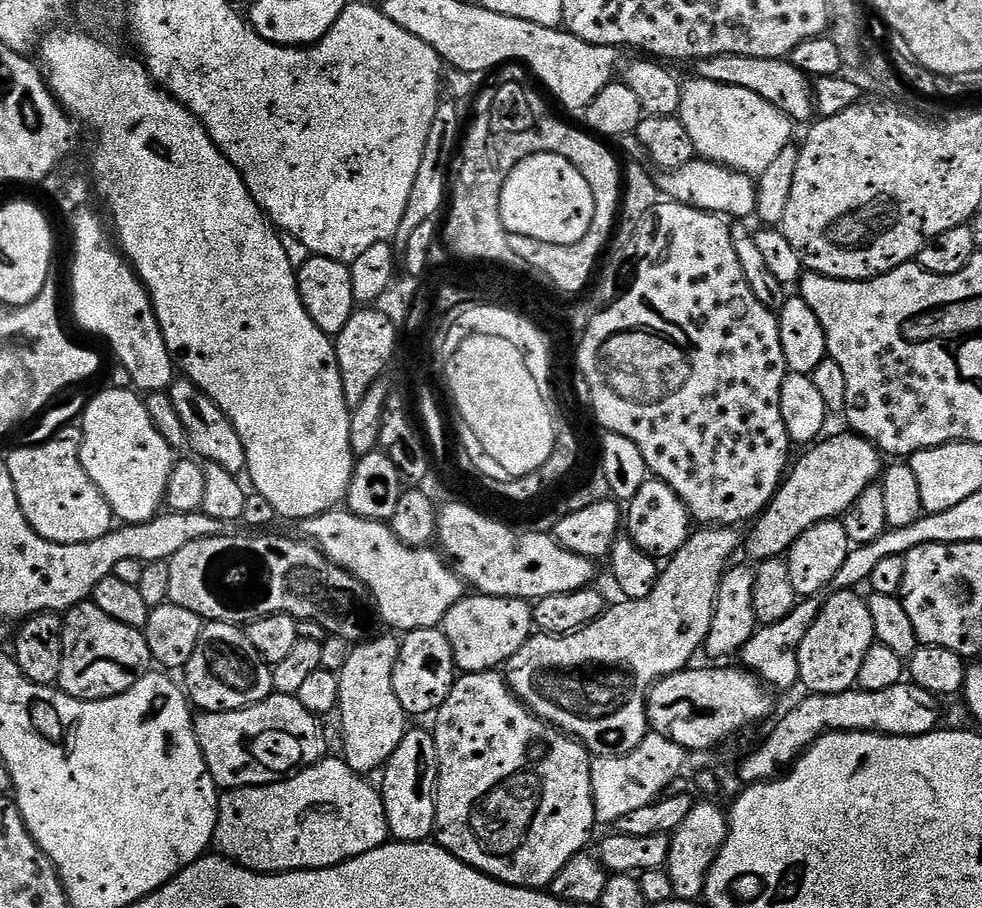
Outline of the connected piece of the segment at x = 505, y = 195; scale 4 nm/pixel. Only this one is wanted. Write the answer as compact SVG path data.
M534 154L518 162L502 186L502 226L512 238L570 246L586 238L586 230L594 222L595 205L590 182L569 160L558 154Z

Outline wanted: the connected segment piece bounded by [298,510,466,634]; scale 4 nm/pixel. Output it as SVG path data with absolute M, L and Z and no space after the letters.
M333 510L299 521L298 528L300 528L299 535L315 544L326 559L346 570L354 578L358 578L358 582L364 585L378 616L380 611L381 618L390 627L397 628L392 629L397 633L407 634L419 628L435 628L443 625L444 615L450 610L450 606L454 606L466 595L464 581L449 567L439 551L431 552L433 549L428 546L423 548L406 546L383 520L367 520L358 518L347 510Z

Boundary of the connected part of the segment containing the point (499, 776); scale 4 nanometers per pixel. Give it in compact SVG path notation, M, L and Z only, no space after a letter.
M499 671L470 672L461 675L453 684L450 694L444 699L444 704L435 713L436 728L436 831L435 843L454 854L463 864L477 868L486 876L500 880L503 884L513 884L515 888L531 888L533 890L547 889L554 882L554 878L574 858L589 846L588 839L592 836L592 827L597 827L596 811L592 798L592 783L590 770L593 757L587 748L578 740L573 740L559 728L552 727L545 720L539 720L534 713L529 712L508 687L507 679Z

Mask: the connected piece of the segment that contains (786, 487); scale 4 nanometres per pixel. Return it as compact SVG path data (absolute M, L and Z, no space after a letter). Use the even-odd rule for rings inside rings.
M844 430L841 436L832 436L829 440L827 438L821 439L819 442L813 443L805 452L808 453L797 464L795 461L791 465L790 471L785 475L784 483L776 491L776 497L767 504L763 512L747 529L747 531L749 530L748 536L746 532L743 537L742 552L745 552L752 562L783 557L792 547L794 541L802 534L806 534L806 530L810 530L816 524L821 524L823 520L843 517L858 502L862 492L881 479L882 463L880 464L880 459L882 459L882 453L880 449L869 440L855 435L851 431Z

